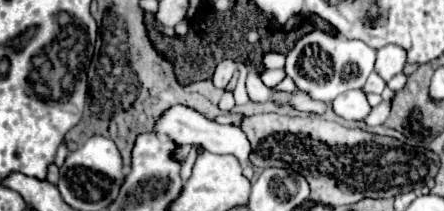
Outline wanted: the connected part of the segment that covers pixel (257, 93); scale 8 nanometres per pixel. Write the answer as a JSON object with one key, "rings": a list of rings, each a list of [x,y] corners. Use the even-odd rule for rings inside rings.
{"rings":[[[248,73],[246,89],[248,89],[248,95],[250,95],[252,101],[256,101],[256,103],[268,103],[268,99],[270,99],[270,87],[266,87],[262,83],[262,79],[258,77],[258,73]]]}

